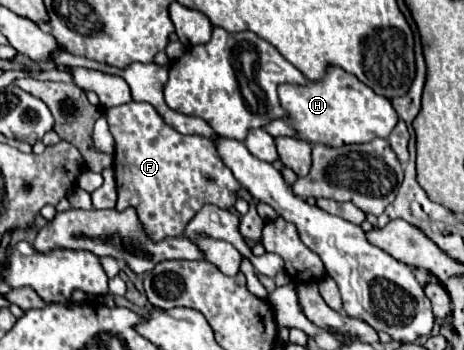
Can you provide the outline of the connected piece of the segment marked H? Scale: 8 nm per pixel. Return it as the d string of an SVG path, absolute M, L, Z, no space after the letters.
M327 66L325 76L317 82L307 82L303 86L299 84L281 84L277 88L279 102L283 110L287 112L287 122L295 130L295 138L309 144L323 144L329 148L339 148L343 144L361 144L371 142L373 138L387 138L391 130L395 128L395 122L399 120L397 112L393 110L391 102L385 96L375 94L367 84L357 80L353 74L345 72L339 66Z

